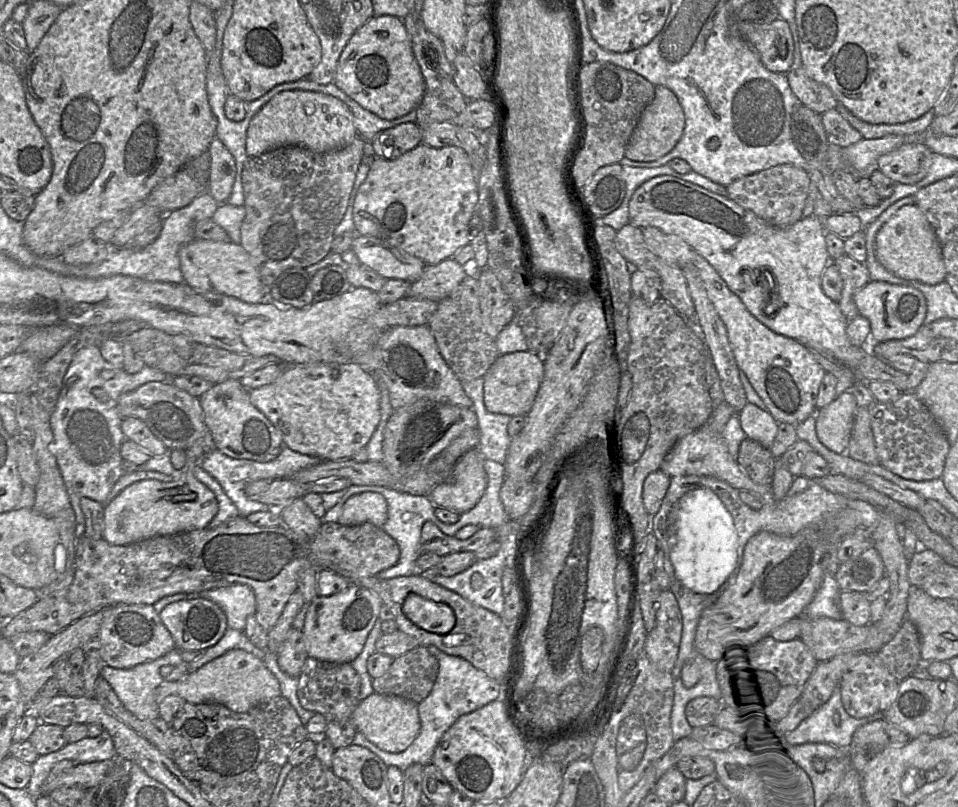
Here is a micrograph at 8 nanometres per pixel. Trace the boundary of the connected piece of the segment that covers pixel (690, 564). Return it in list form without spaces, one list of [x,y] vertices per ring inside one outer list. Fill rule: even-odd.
[[[694,489],[679,501],[673,527],[669,557],[677,579],[699,596],[715,593],[733,573],[737,562],[738,533],[732,515],[711,489]]]

